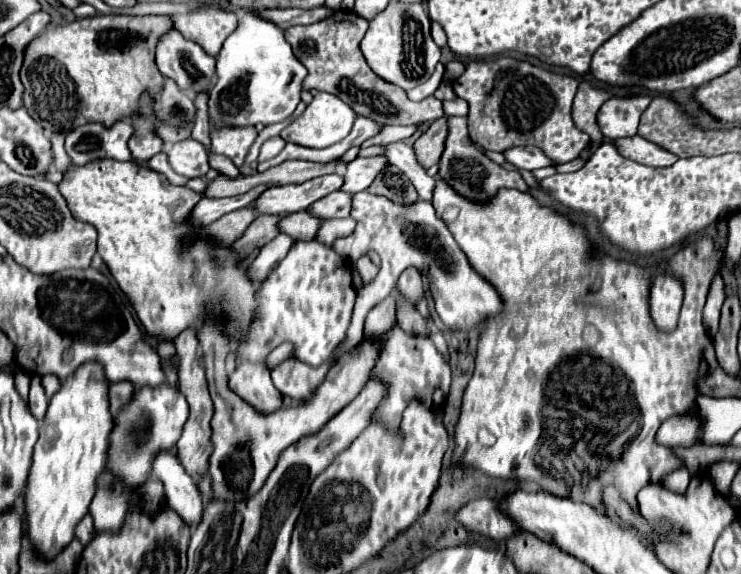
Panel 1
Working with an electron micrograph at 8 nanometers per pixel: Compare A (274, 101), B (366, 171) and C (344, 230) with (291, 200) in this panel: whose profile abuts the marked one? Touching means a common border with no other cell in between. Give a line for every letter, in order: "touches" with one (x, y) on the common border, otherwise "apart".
A: apart
B: touches (343, 181)
C: apart

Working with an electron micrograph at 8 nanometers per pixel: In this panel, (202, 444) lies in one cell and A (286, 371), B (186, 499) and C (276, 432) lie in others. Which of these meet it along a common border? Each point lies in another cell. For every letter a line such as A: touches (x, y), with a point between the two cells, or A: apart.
A: apart
B: touches (183, 467)
C: touches (211, 417)

